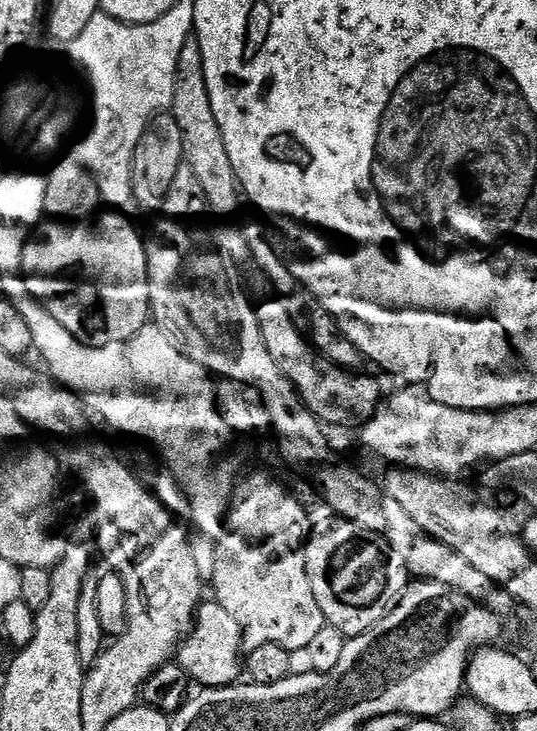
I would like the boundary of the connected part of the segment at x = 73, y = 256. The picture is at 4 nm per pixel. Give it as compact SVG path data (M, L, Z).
M124 214L112 215L116 216L104 216L101 220L93 219L91 222L45 223L24 247L22 272L28 281L30 294L44 305L49 314L58 318L58 322L62 322L62 326L66 326L74 338L92 348L126 342L141 332L150 320L152 298L148 285L145 237L140 237L139 230L126 217L120 216Z

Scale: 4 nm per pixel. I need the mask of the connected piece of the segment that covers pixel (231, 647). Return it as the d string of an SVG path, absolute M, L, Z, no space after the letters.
M215 602L201 603L196 610L196 618L192 625L192 631L184 637L184 643L178 649L178 663L184 669L184 673L193 681L200 683L201 689L206 688L229 688L237 683L242 676L242 656L240 652L244 648L244 631L234 622L234 617L220 604Z

